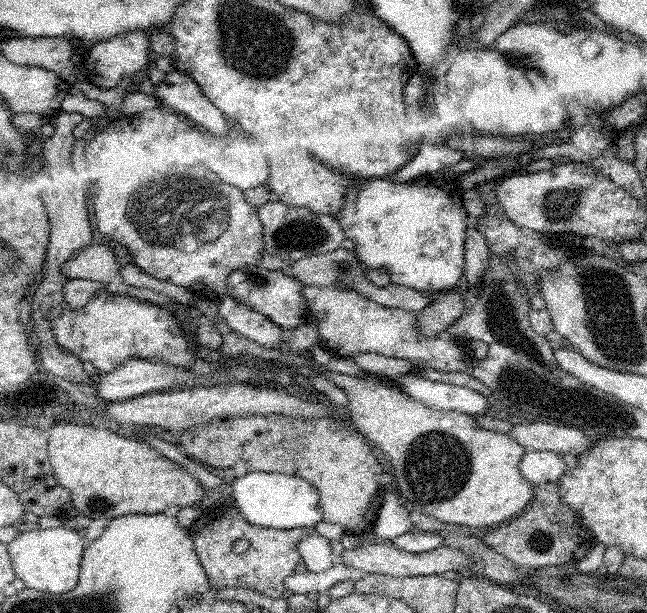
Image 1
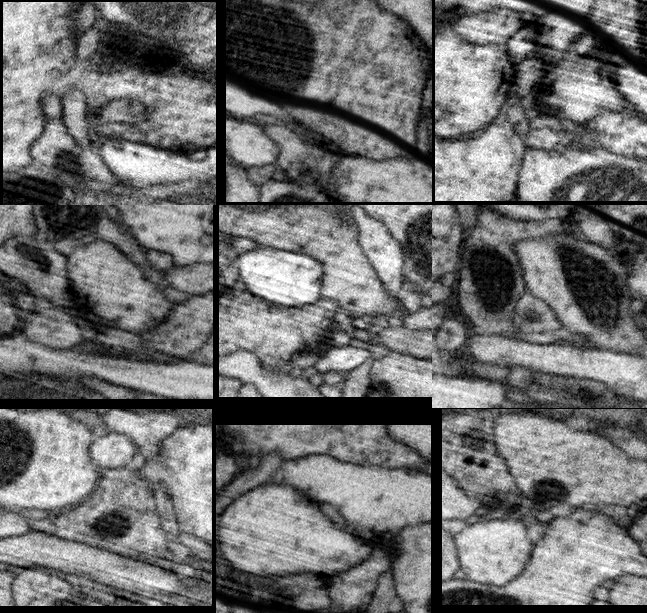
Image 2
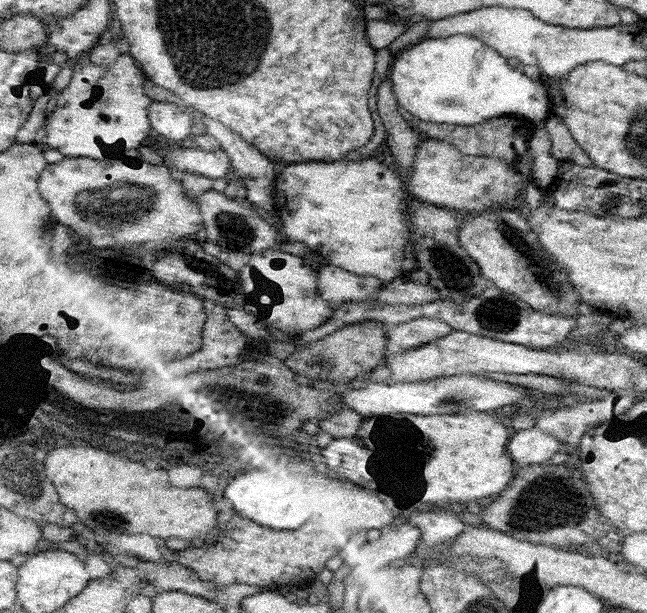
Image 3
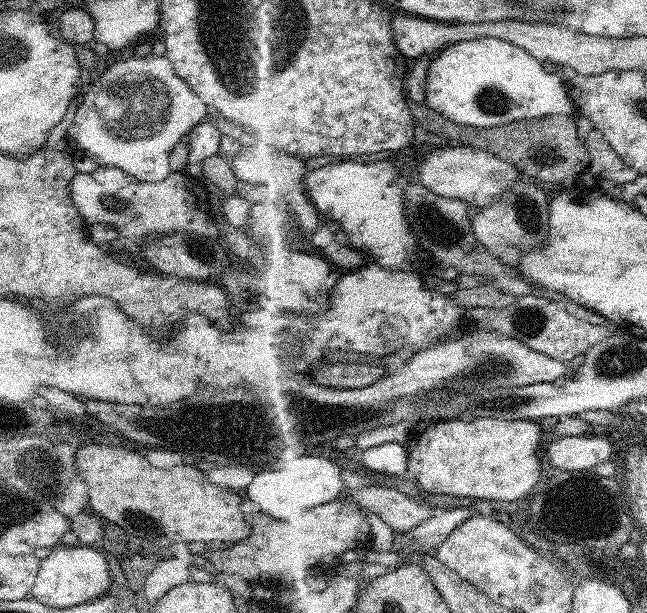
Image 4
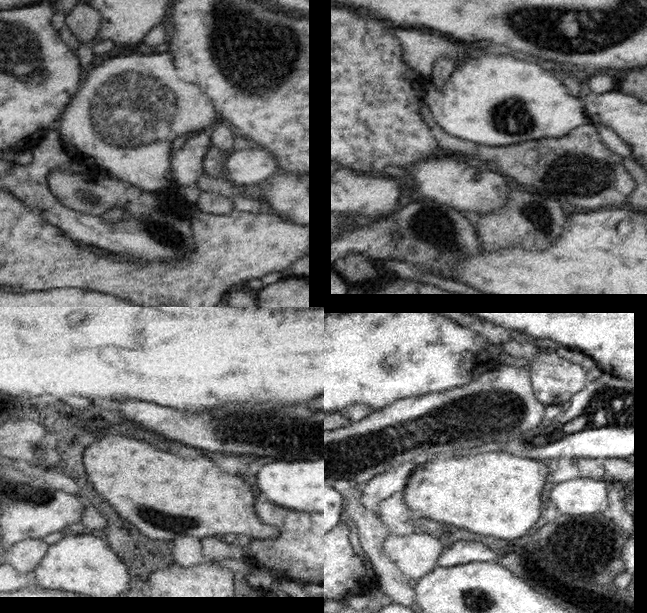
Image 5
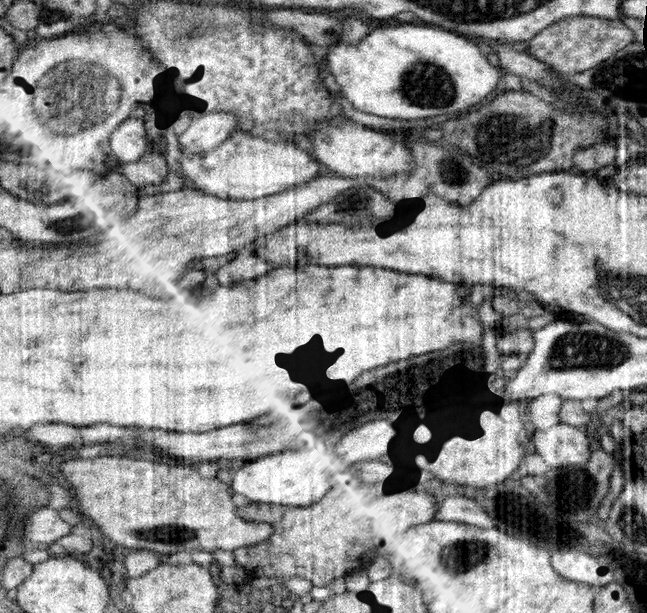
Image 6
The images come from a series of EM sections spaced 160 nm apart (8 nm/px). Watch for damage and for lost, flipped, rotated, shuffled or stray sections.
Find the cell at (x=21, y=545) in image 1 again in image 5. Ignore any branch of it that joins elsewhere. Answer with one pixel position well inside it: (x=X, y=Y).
(x=86, y=566)

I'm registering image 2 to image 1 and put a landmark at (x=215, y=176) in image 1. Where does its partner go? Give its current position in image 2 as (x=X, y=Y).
(x=646, y=167)

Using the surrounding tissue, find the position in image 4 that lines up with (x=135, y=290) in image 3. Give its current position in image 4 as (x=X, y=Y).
(x=168, y=298)

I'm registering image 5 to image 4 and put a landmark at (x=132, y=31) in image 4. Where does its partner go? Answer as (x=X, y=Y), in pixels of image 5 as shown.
(x=135, y=35)

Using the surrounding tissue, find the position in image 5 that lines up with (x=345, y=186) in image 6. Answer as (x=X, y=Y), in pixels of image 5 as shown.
(x=415, y=207)

